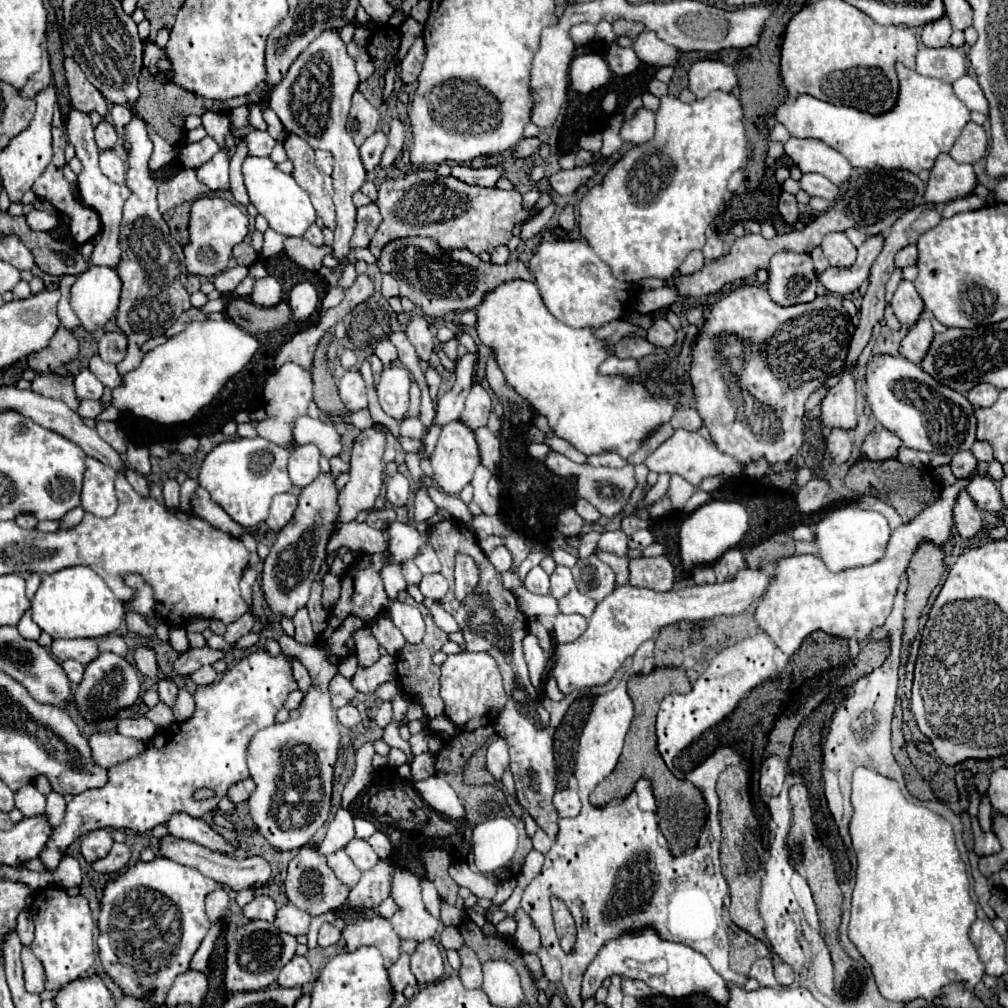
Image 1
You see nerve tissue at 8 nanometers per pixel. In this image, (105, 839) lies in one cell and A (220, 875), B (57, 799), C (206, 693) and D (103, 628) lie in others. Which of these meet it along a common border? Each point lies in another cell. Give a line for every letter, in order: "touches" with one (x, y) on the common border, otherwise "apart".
A: apart
B: apart
C: touches (94, 829)
D: apart

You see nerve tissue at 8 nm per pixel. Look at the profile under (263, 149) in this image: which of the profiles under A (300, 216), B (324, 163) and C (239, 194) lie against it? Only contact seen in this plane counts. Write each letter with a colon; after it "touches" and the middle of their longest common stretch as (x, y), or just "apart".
A: touches (257, 156)
B: apart
C: touches (246, 146)

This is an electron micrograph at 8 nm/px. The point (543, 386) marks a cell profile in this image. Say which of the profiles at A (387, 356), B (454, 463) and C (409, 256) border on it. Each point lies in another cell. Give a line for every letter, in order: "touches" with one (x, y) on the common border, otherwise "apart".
A: apart
B: apart
C: touches (499, 285)

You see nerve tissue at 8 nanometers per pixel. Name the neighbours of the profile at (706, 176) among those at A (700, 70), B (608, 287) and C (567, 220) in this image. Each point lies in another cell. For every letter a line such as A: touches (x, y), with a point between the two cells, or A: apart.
A: touches (714, 91)
B: touches (606, 263)
C: touches (576, 215)

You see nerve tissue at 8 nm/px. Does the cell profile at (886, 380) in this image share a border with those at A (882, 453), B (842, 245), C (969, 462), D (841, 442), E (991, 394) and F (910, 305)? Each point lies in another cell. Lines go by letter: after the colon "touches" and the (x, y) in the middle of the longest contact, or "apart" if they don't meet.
A: touches (891, 433)
B: apart
C: touches (960, 451)
D: apart
E: touches (969, 400)
F: apart

